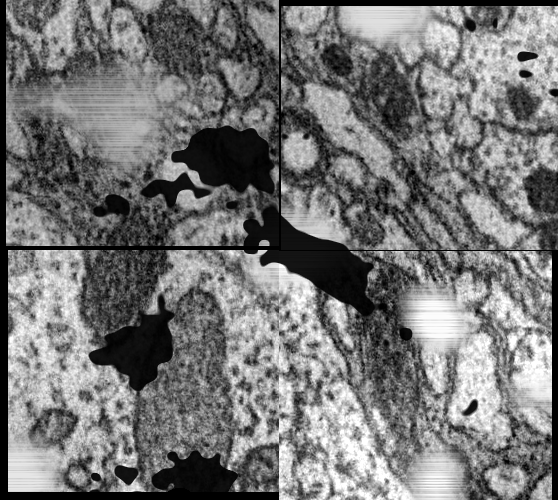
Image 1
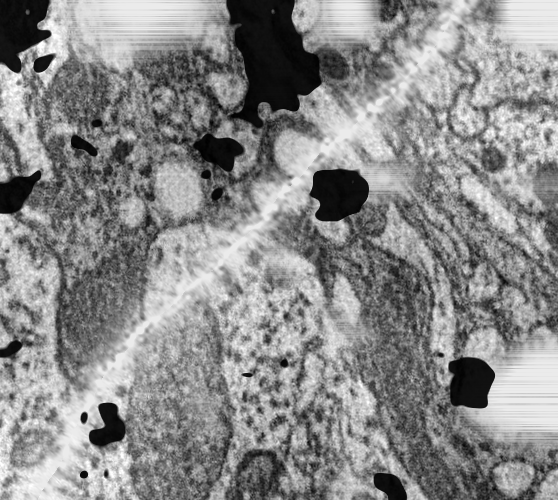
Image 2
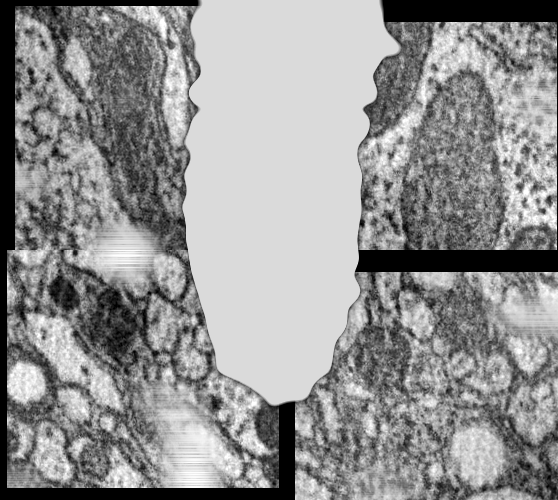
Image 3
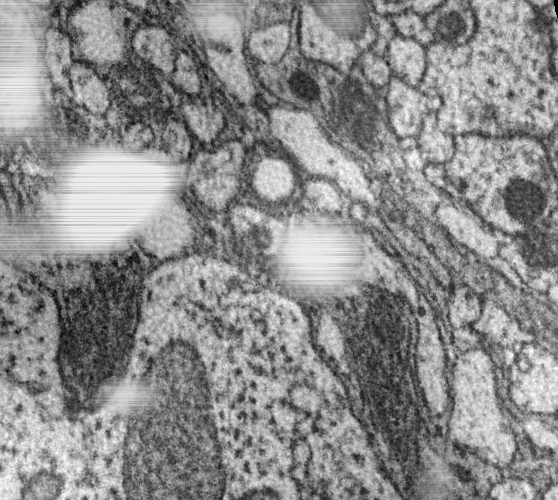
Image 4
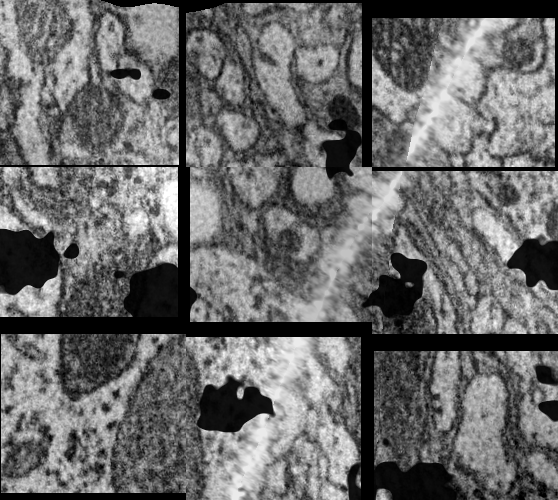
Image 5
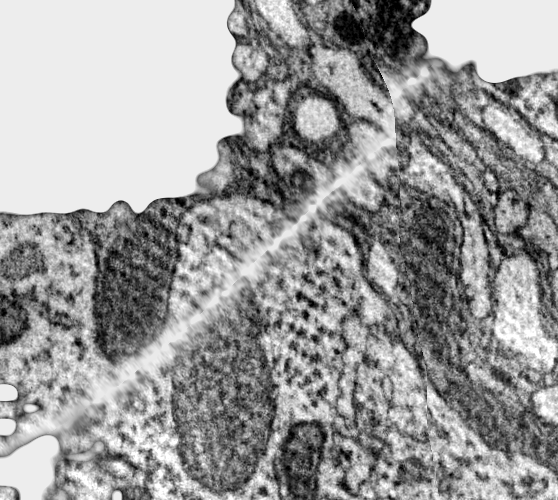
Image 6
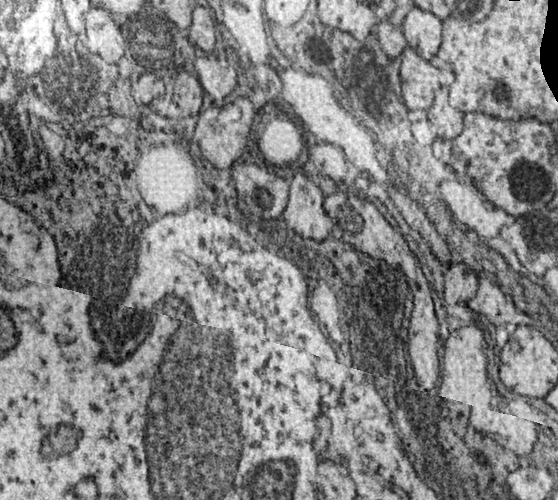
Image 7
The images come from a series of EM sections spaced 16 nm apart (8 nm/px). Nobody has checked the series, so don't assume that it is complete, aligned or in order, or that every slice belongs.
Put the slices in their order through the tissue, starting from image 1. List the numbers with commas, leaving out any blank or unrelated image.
1, 7, 4, 3, 6, 5, 2

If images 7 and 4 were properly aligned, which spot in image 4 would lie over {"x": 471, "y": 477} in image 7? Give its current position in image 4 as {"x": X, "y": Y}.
{"x": 455, "y": 493}

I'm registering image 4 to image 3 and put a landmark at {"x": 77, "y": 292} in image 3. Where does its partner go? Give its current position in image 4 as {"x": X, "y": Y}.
{"x": 317, "y": 84}

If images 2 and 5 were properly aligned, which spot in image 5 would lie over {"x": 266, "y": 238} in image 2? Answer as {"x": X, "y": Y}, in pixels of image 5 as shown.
{"x": 273, "y": 283}

